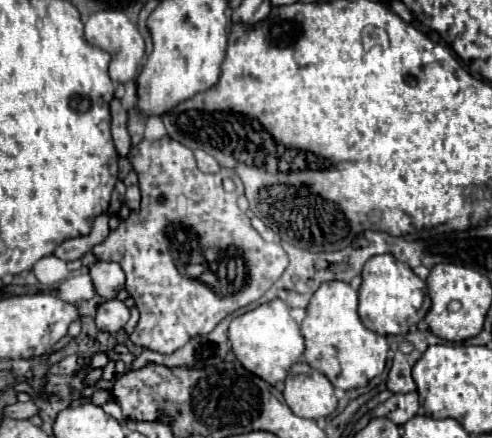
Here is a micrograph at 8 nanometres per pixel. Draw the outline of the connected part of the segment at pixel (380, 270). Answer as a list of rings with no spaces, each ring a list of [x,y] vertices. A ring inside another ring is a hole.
[[[375,255],[363,267],[363,283],[359,287],[359,317],[363,325],[379,335],[405,335],[431,309],[427,285],[407,263],[395,261],[393,255]]]

